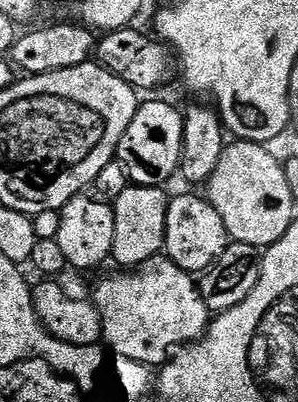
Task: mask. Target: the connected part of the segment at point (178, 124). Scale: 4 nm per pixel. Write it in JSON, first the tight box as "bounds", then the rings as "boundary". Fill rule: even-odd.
{"bounds":[116,99,184,187],"boundary":[[[145,99],[116,149],[117,161],[123,164],[129,181],[135,186],[161,187],[175,173],[178,174],[184,150],[184,132],[184,116],[180,108],[164,100]]]}

